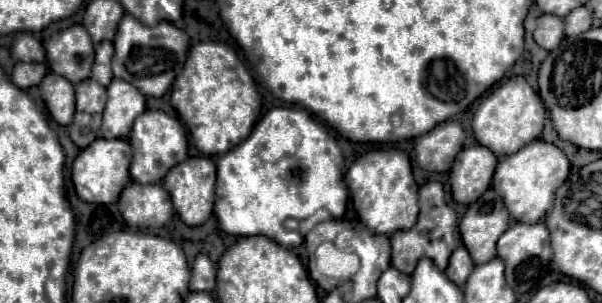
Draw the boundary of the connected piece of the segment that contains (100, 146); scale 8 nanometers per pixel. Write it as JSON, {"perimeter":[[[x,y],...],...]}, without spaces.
{"perimeter":[[[122,138],[94,140],[88,148],[84,148],[76,156],[72,164],[72,182],[74,182],[76,194],[84,202],[94,202],[94,204],[116,202],[124,186],[130,182],[130,174],[128,174],[130,160],[132,160],[132,146],[128,144],[128,140]]]}

